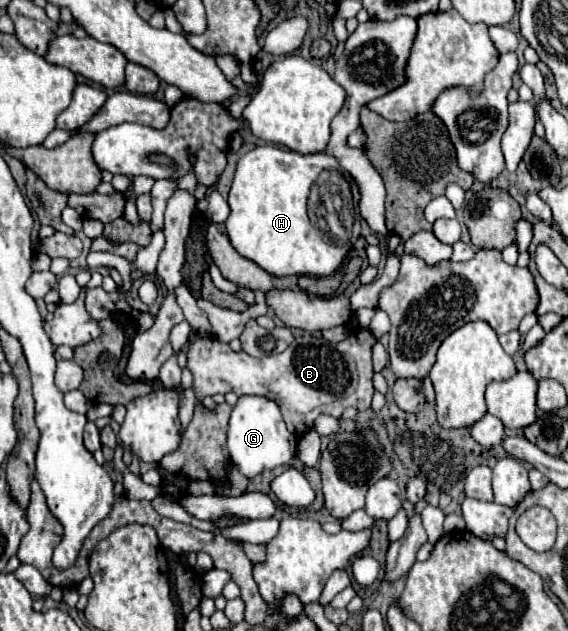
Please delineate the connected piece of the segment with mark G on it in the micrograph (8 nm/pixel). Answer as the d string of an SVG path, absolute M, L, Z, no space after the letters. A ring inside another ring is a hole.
M242 396L232 410L230 428L228 428L228 452L230 462L244 474L248 480L262 474L264 470L272 470L290 462L296 454L298 438L296 434L286 430L282 414L272 400L258 396Z

